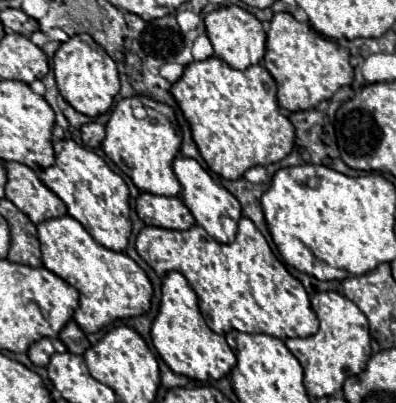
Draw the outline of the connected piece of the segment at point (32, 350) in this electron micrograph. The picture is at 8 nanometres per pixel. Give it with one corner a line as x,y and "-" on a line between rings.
41,338
37,342
33,342
27,350
29,354
29,360
35,364
35,366
47,366
49,364
49,356
55,352
53,344
49,338

